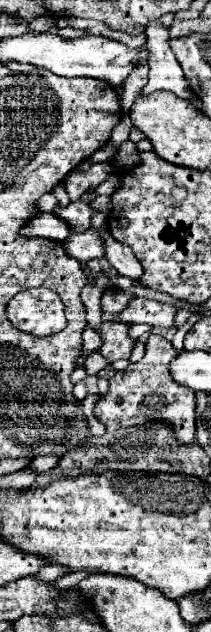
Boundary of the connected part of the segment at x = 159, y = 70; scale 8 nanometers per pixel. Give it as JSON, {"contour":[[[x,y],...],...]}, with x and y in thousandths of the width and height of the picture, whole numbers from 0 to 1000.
{"contour":[[[716,35],[687,47],[706,73],[706,127],[668,142],[668,152],[706,152],[754,142],[820,146],[848,155],[896,158],[915,152],[858,104],[820,79],[801,76],[801,47],[754,35]]]}

